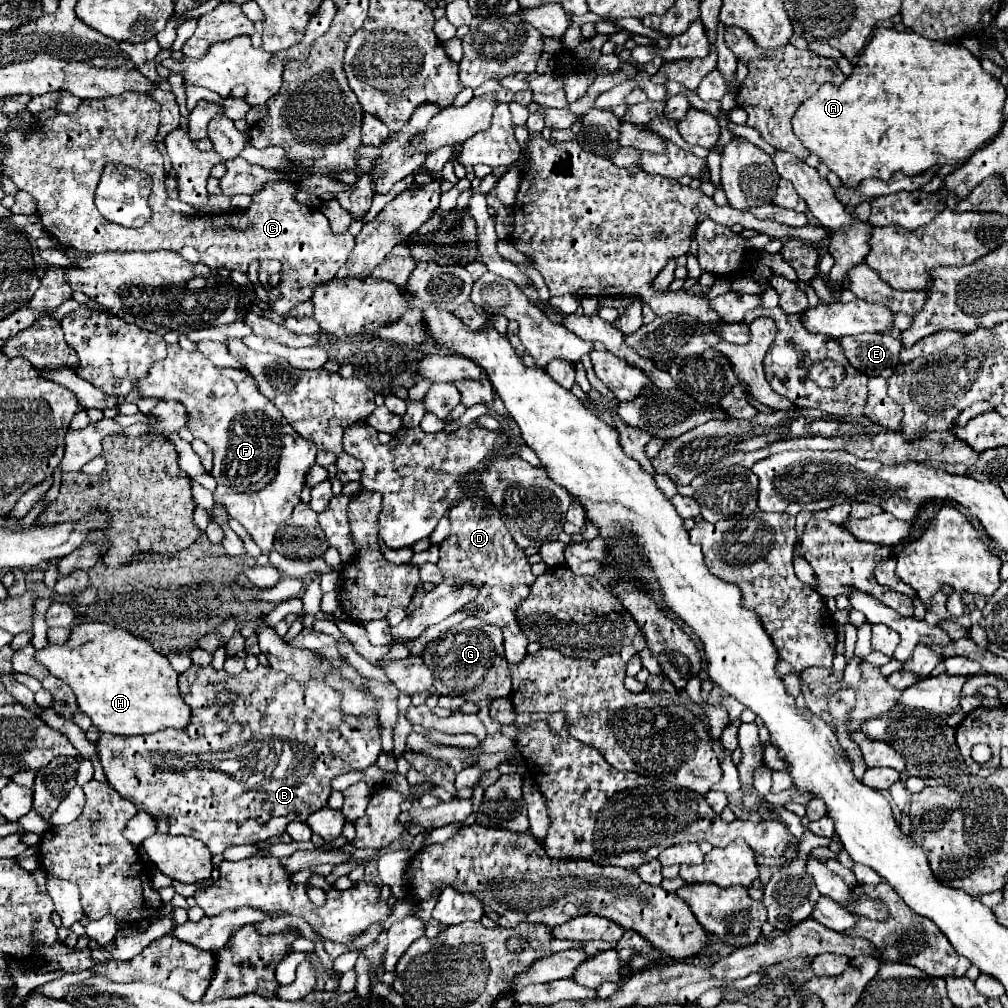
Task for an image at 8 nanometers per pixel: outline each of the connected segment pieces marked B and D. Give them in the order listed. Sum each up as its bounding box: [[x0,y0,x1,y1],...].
[[96,666,382,854],[438,498,534,662]]

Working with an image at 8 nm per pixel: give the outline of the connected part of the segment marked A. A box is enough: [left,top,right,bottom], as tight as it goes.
[794,28,1006,188]

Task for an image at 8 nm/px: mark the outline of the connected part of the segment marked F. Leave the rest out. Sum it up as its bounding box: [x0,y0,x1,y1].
[138,344,316,554]

